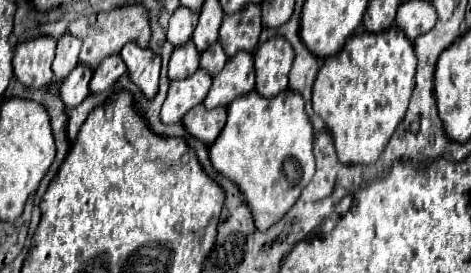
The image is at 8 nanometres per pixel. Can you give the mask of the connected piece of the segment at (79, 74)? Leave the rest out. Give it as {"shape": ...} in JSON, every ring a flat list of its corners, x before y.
{"shape":[[78,65,64,79,64,83,60,85,58,93,60,93,60,99,64,101,66,109,74,109,76,105,80,105,90,95,90,89,88,89,90,79,92,79,92,69,86,67,86,65]]}

